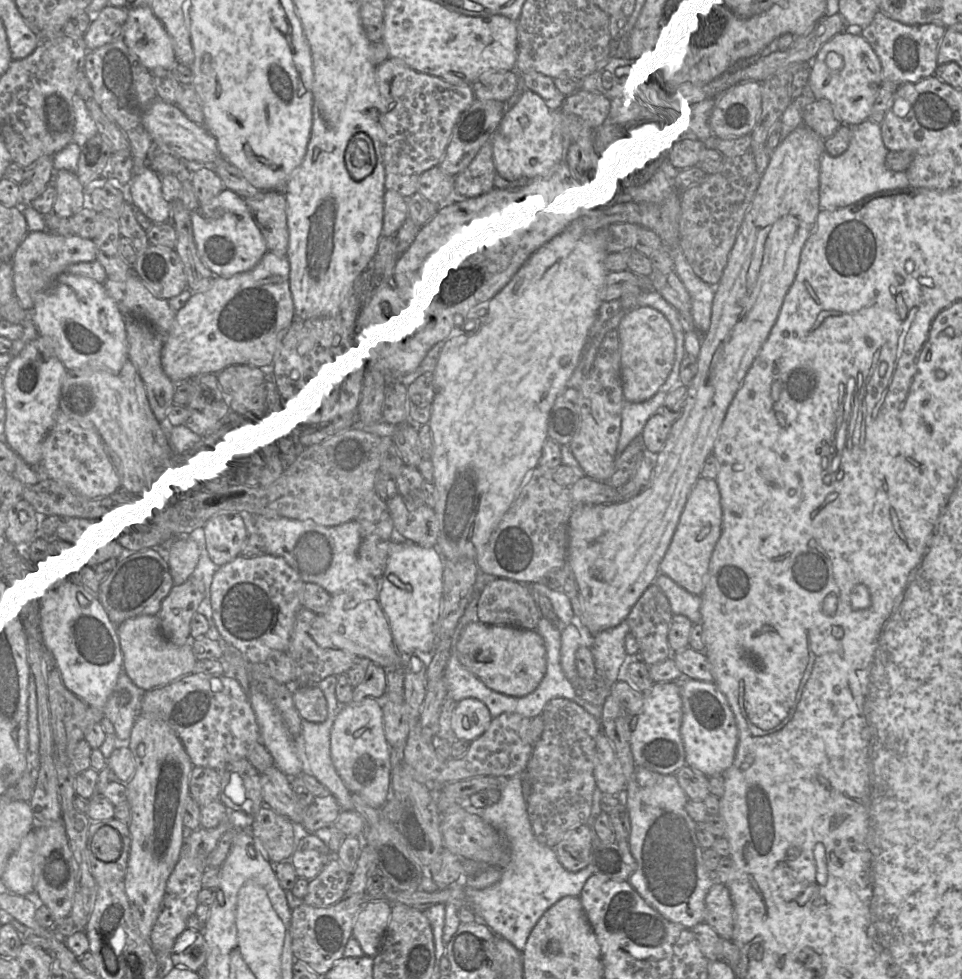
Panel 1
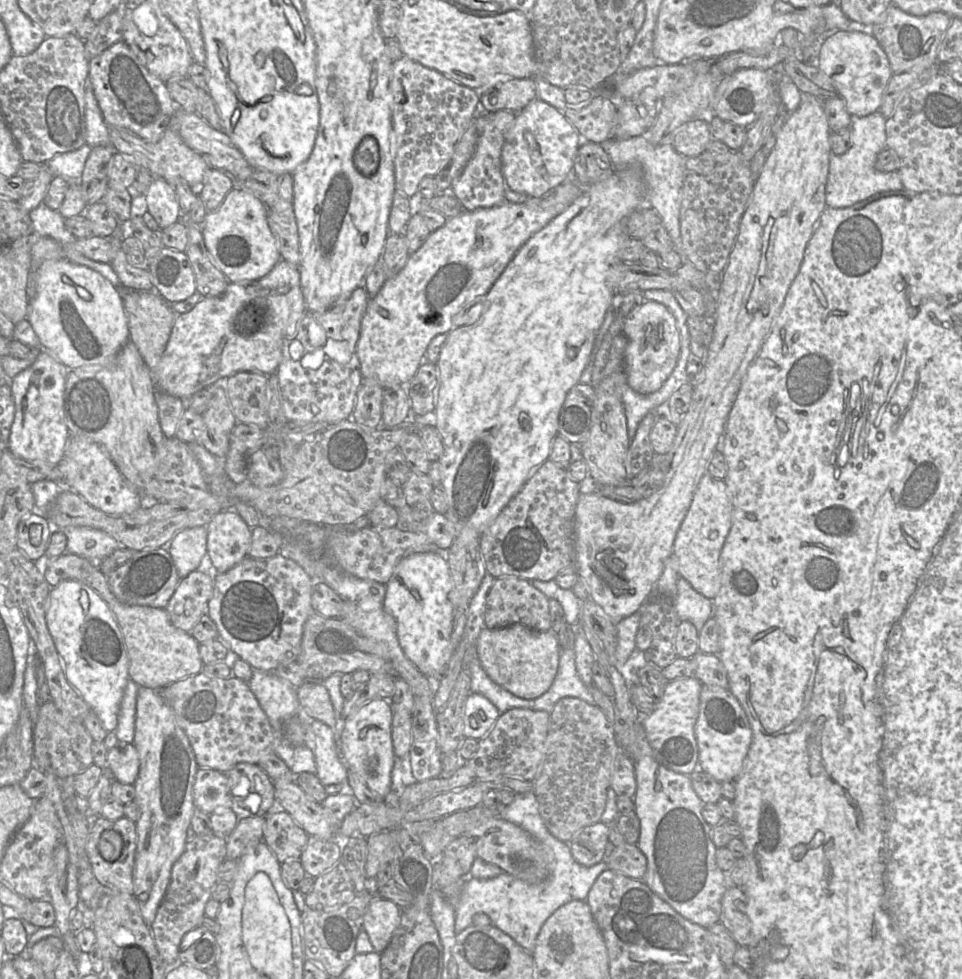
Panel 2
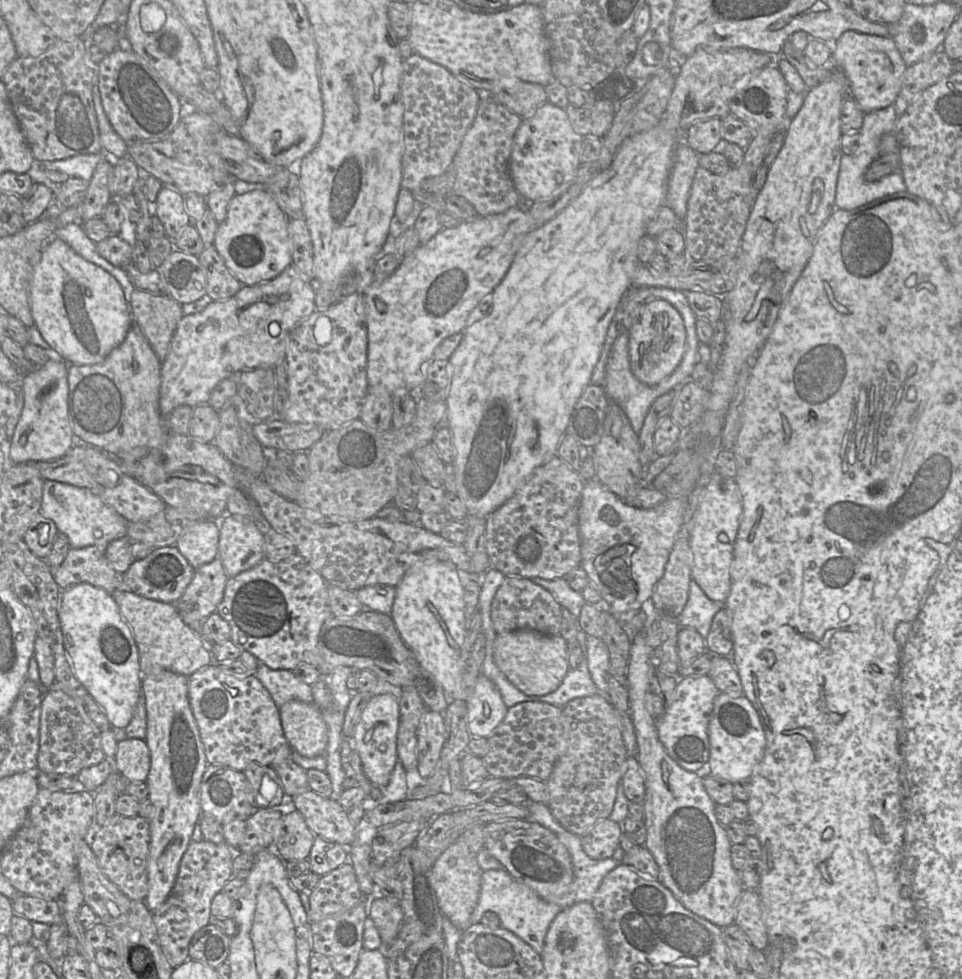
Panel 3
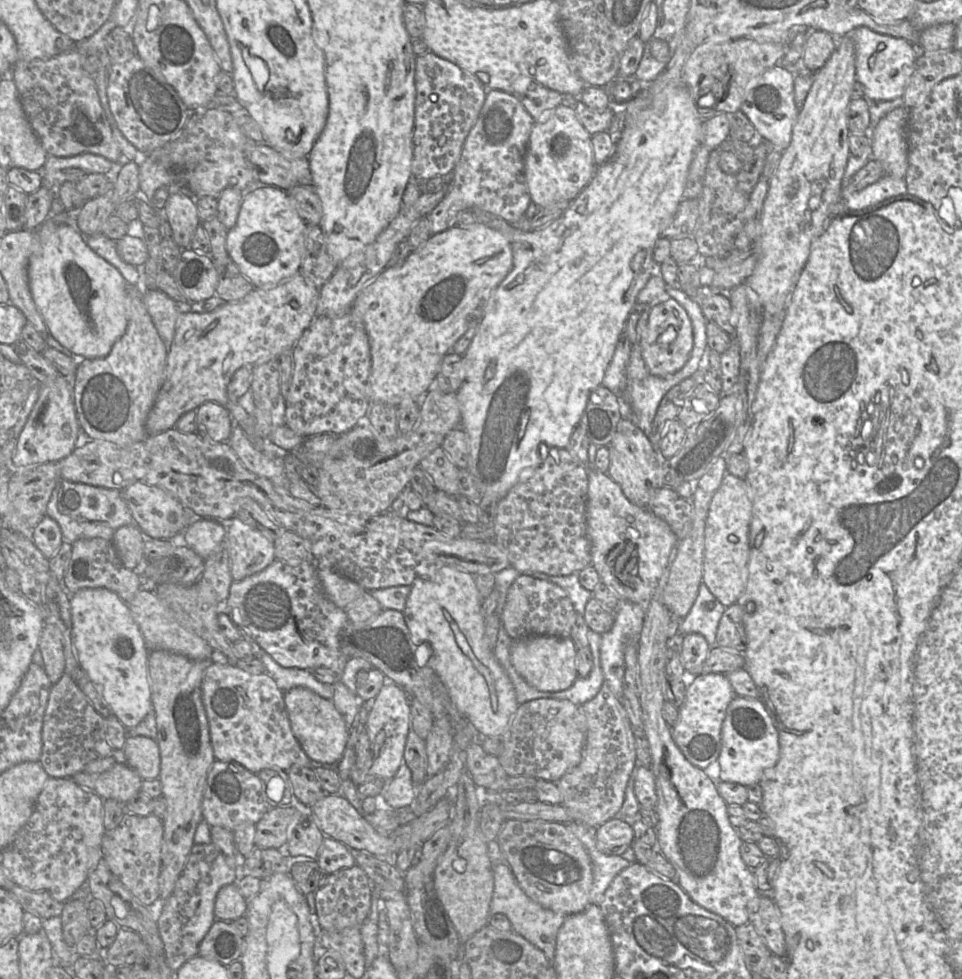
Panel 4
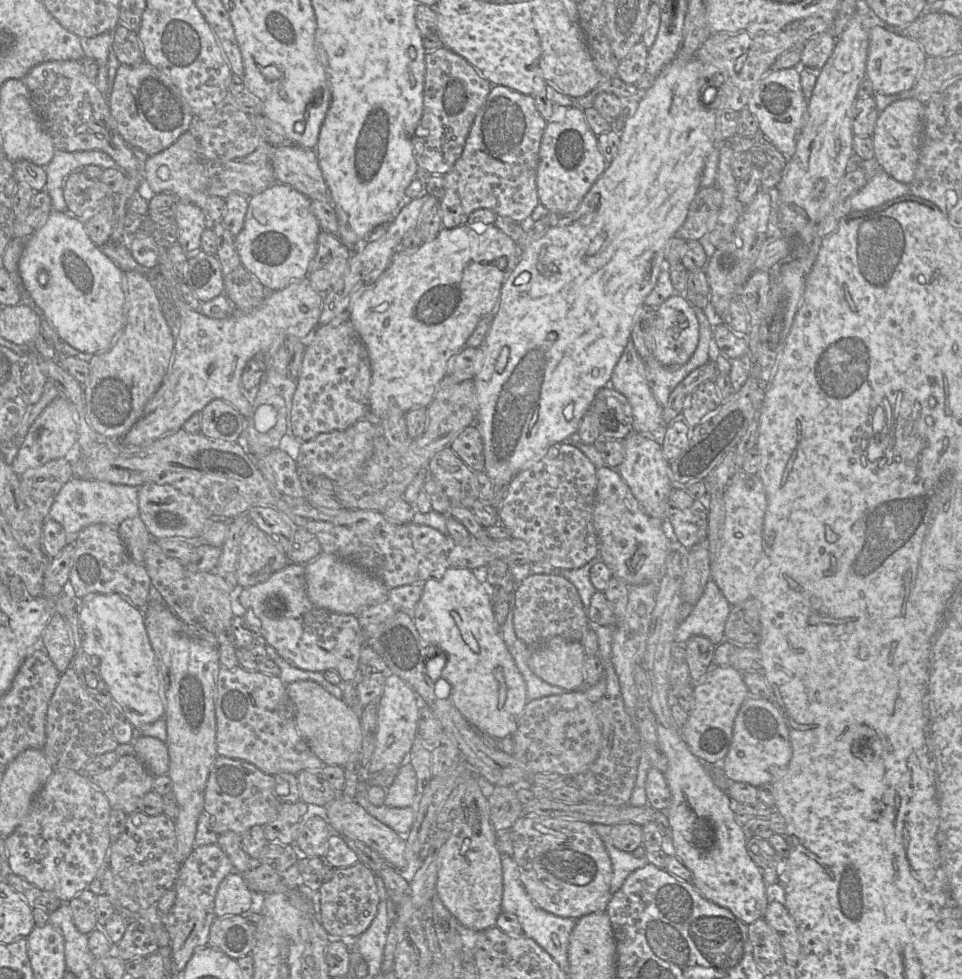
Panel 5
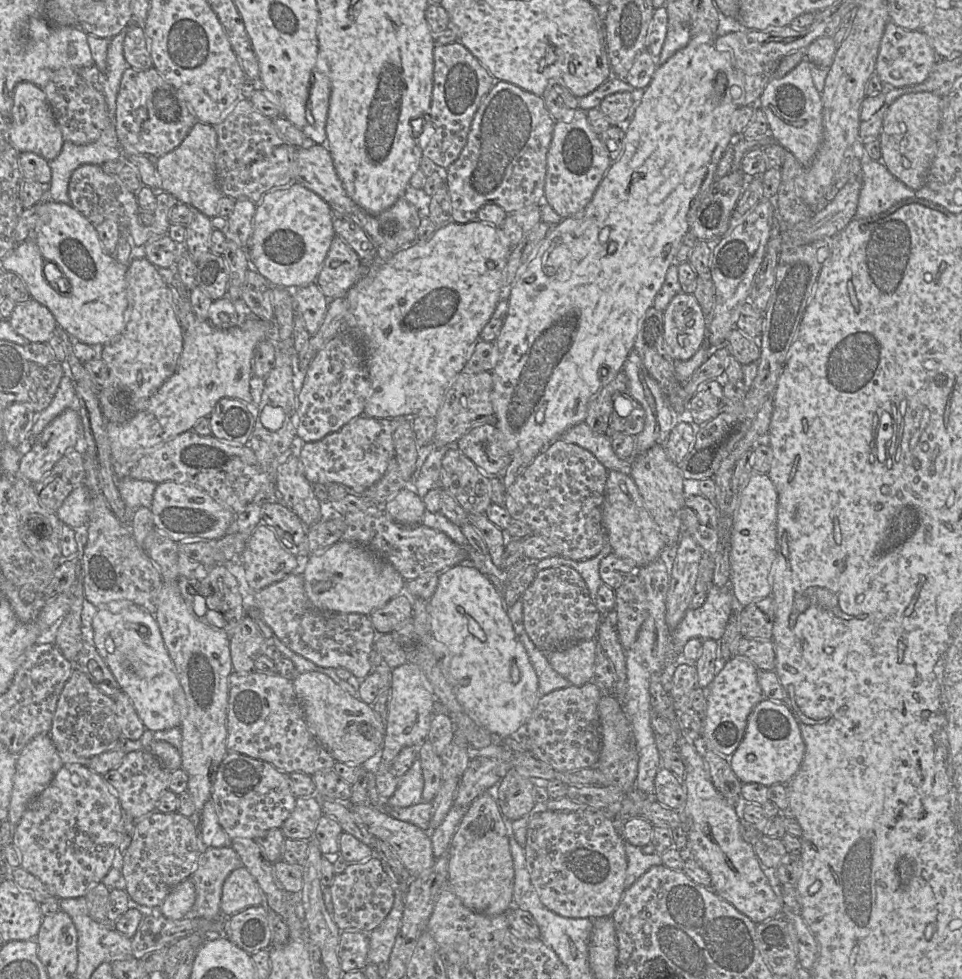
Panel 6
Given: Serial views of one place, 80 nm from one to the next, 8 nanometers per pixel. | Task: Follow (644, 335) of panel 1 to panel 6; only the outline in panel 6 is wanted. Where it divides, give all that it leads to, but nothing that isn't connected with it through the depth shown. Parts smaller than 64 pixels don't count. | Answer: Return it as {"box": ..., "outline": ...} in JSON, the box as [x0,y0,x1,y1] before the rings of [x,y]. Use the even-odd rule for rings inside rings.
{"box":[663,294,707,361],"outline":[[[693,294],[673,297],[664,312],[663,348],[673,361],[685,361],[707,340],[707,318]]]}

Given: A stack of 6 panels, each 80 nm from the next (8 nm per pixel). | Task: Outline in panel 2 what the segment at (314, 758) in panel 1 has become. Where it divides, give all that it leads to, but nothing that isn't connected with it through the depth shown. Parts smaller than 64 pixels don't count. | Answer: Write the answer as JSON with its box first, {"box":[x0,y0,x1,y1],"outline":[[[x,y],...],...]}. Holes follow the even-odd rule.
{"box":[305,720,348,786],"outline":[[[312,720],[306,726],[305,745],[314,754],[316,775],[324,786],[348,782],[348,769],[334,740],[334,728]]]}

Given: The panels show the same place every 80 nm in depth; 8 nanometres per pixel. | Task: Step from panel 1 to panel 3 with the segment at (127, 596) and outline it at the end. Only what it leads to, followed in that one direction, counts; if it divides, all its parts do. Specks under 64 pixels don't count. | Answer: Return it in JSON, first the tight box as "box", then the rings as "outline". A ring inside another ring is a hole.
{"box":[121,546,195,603],"outline":[[[175,546],[154,549],[146,557],[134,560],[122,574],[121,590],[164,603],[175,603],[193,578],[195,569]]]}

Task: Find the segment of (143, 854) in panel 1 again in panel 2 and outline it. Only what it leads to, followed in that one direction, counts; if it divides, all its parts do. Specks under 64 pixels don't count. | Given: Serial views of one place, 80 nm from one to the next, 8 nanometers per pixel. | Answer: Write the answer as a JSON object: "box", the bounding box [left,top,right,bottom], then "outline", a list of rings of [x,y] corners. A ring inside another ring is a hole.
{"box":[132,688,199,926],"outline":[[[139,688],[132,743],[140,758],[139,775],[133,785],[136,792],[134,802],[141,812],[136,821],[137,848],[133,871],[133,896],[139,905],[143,920],[151,926],[169,886],[173,865],[185,849],[187,829],[191,826],[190,821],[196,809],[193,786],[199,766],[186,733],[177,723],[172,707],[161,696],[160,689]]]}

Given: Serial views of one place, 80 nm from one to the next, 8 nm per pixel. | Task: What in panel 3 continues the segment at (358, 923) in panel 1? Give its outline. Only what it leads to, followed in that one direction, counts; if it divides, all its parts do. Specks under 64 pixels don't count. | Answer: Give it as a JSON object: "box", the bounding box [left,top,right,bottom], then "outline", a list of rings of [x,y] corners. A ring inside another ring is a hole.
{"box":[368,898,403,945],"outline":[[[375,898],[368,914],[376,926],[383,945],[393,942],[403,922],[400,901],[394,898]]]}

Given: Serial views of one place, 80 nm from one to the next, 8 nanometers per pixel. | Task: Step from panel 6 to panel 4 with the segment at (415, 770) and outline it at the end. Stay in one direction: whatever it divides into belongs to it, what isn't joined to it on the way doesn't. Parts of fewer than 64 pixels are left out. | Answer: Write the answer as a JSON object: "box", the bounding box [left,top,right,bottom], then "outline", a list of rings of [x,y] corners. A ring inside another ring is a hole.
{"box":[381,761,416,809],"outline":[[[405,761],[401,762],[394,777],[387,782],[381,791],[383,797],[394,809],[411,806],[416,799],[416,786],[412,780],[412,773]]]}

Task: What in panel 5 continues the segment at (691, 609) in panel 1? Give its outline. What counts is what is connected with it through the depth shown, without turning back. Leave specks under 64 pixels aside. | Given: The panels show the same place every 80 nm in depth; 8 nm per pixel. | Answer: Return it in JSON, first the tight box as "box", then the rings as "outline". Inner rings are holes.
{"box":[674,580,731,646],"outline":[[[709,580],[691,613],[677,626],[674,642],[686,642],[690,637],[700,635],[708,638],[715,646],[719,645],[724,639],[725,624],[730,610],[731,604],[727,598],[716,583]]]}

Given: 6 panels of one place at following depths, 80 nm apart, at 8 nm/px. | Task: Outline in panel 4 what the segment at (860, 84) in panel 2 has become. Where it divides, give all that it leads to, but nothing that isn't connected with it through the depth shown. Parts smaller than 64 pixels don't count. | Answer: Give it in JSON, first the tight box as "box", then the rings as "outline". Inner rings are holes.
{"box":[846,27,919,102],"outline":[[[866,27],[853,29],[846,36],[854,44],[856,81],[864,88],[864,98],[869,102],[878,102],[902,97],[919,49],[903,38],[879,34]]]}

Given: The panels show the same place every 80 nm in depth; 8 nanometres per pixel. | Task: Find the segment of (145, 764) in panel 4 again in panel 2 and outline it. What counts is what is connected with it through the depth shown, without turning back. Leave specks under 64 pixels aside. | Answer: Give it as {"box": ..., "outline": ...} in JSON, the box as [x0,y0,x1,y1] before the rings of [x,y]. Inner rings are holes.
{"box":[107,742,140,784],"outline":[[[119,742],[107,754],[107,766],[116,780],[124,784],[133,784],[140,770],[140,758],[133,743]]]}

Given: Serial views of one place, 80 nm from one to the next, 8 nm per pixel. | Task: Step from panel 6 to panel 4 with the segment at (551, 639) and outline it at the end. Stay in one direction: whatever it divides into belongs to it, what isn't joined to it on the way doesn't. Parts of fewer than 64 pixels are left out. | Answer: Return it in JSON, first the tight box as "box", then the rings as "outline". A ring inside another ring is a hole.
{"box":[500,574,578,639],"outline":[[[520,574],[510,585],[500,614],[501,625],[512,639],[529,635],[569,637],[577,618],[578,614],[565,590],[529,574]]]}

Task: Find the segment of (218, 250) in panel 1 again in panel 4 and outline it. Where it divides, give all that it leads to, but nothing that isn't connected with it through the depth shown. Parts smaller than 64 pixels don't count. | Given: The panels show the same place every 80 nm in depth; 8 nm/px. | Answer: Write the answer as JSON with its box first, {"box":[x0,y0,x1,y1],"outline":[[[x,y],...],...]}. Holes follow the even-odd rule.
{"box":[228,185,307,287],"outline":[[[265,185],[244,196],[237,222],[228,230],[230,258],[255,287],[271,287],[299,272],[307,223],[299,216],[286,190]]]}

